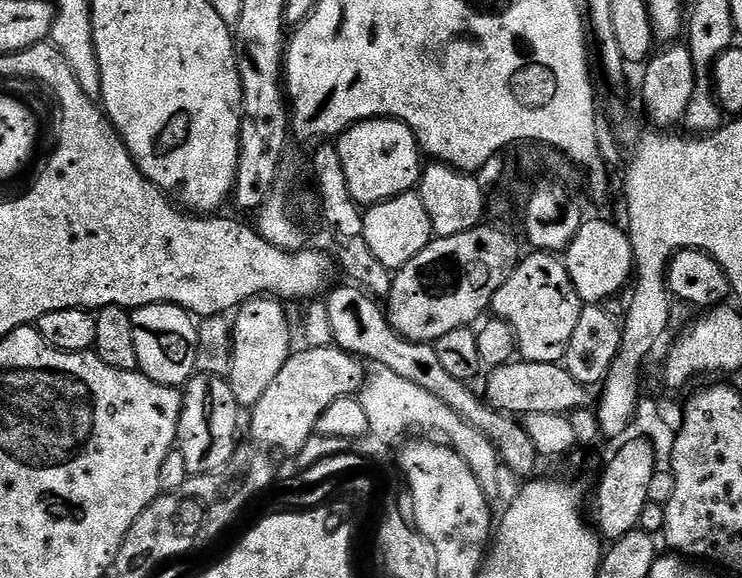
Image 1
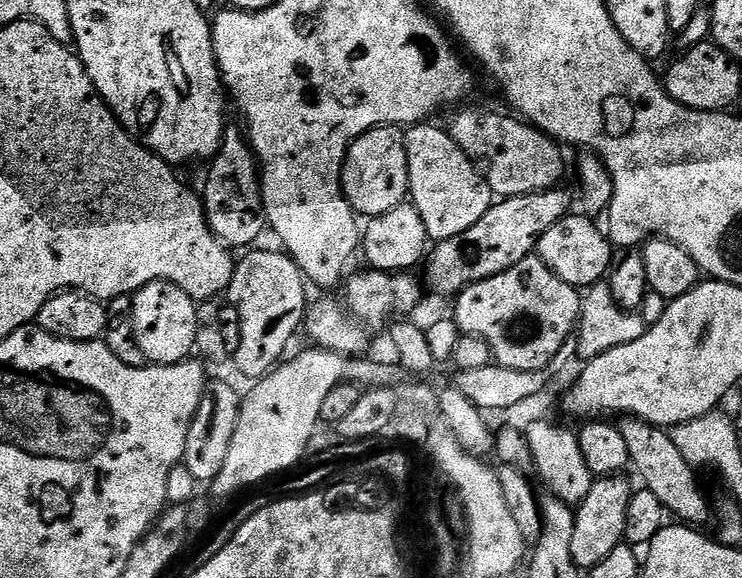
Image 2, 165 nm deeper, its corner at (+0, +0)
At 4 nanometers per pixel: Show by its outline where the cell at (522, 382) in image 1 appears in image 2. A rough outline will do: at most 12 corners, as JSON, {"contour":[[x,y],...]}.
{"contour":[[618,424],[639,483],[665,513],[704,526],[714,508],[668,430]]}

